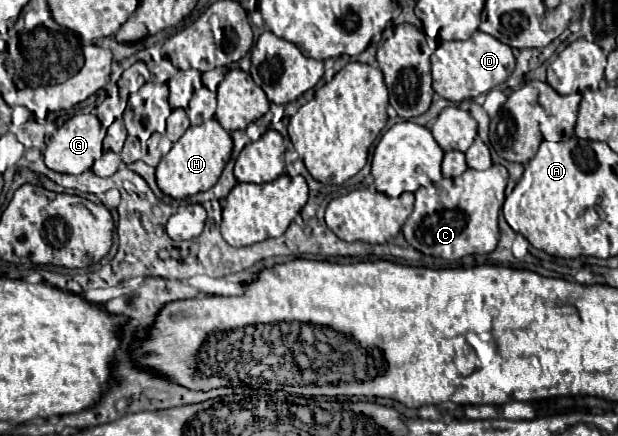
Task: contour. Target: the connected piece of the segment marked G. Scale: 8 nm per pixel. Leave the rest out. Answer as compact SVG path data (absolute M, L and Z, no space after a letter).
M78 114L72 116L68 122L64 122L62 128L50 138L46 150L44 150L44 162L50 170L62 172L62 174L82 174L92 168L94 160L102 156L102 140L106 136L106 130L102 128L100 120L94 114Z

